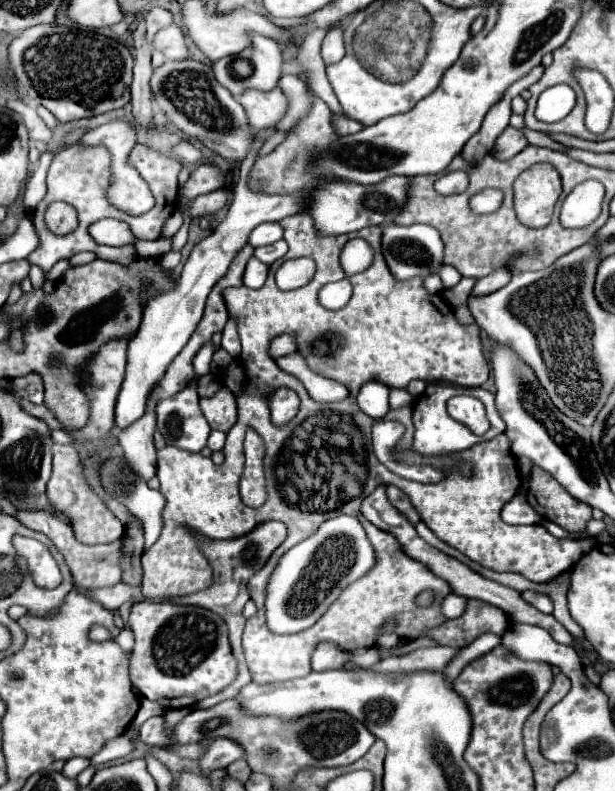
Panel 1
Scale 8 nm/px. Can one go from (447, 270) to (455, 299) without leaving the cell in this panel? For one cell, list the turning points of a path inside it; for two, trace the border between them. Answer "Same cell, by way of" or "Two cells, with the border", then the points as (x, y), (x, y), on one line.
Two cells, with the border (445, 290), (451, 289), (452, 287), (458, 285), (458, 283), (463, 279), (463, 276)

